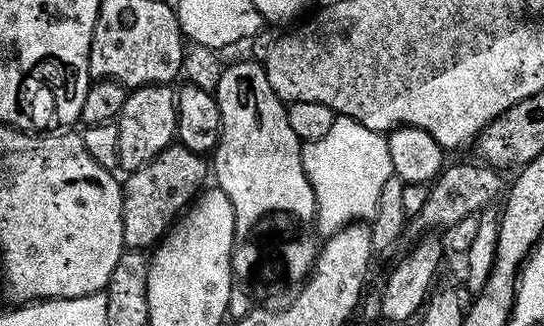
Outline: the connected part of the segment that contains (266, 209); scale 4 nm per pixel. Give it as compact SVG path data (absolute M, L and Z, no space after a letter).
M246 60L247 62L233 62L222 69L219 76L215 97L219 104L219 116L221 117L221 134L217 138L217 149L211 155L211 170L217 173L216 185L231 200L231 208L235 212L235 228L237 231L233 234L233 251L231 252L231 264L233 273L238 279L241 278L266 278L267 281L273 282L276 278L281 278L286 274L289 278L300 279L308 275L313 269L313 264L317 256L318 247L313 246L313 242L305 234L300 234L300 230L305 230L309 225L314 225L317 216L317 205L315 204L315 194L307 176L303 172L301 163L302 142L295 136L290 122L287 121L287 106L282 102L280 96L271 88L271 80L267 80L267 72L260 61Z

